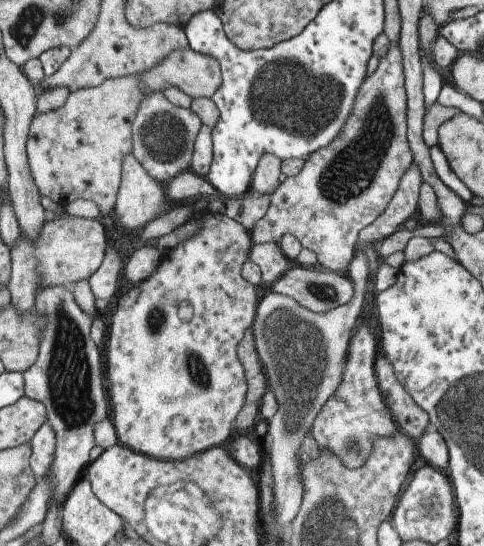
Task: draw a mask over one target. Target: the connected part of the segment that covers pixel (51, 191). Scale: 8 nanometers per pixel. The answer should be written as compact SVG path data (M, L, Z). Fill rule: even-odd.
M188 48L171 51L162 62L158 62L149 70L108 78L96 87L70 92L67 102L61 108L45 114L36 113L29 127L27 158L38 191L62 206L78 198L92 200L101 209L100 220L105 221L103 219L109 218L107 214L115 207L117 200L123 157L132 154L131 125L145 92L163 92L166 88L177 87L192 99L211 98L222 82L223 75L216 58Z

